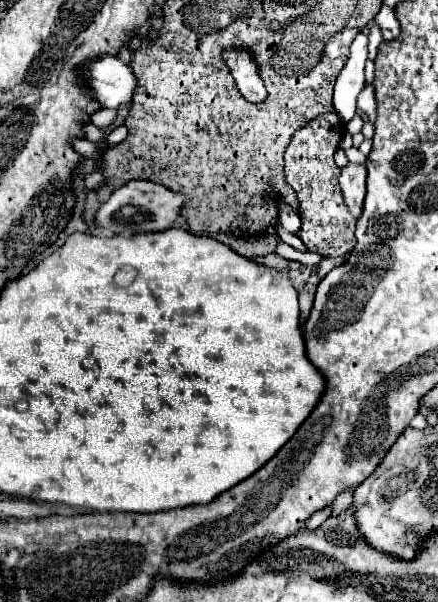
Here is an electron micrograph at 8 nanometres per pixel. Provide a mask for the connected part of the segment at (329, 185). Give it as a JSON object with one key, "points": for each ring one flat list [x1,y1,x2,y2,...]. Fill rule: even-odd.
{"points":[[335,112,321,114,309,120,301,130,295,132,287,150,285,150,285,178,291,188,297,192,301,210,301,232,299,238,311,252,319,252,323,256,343,256,349,254,355,246,355,218,349,214,343,194,339,188,341,168,335,164,333,154,339,150,343,138,343,122],[317,170,317,172,309,172]]}

